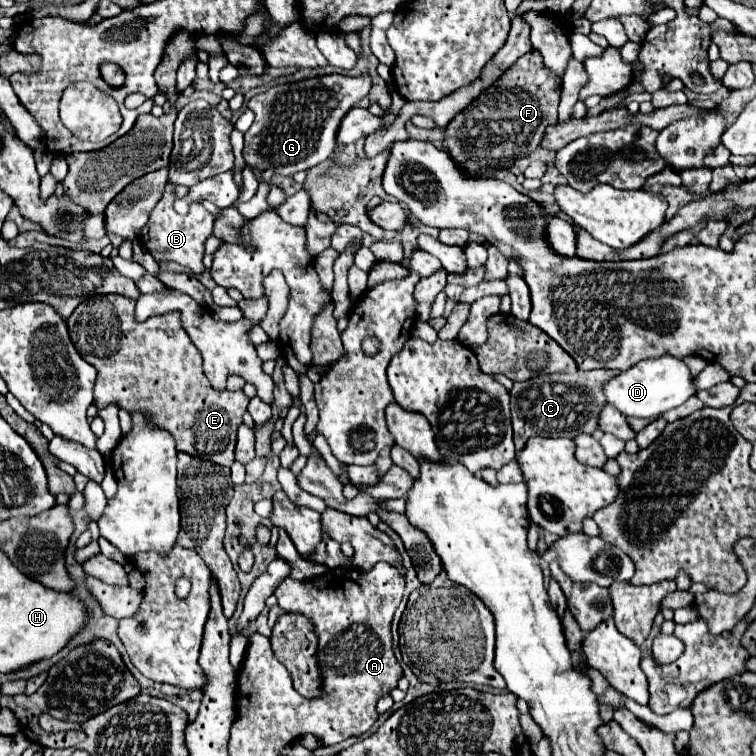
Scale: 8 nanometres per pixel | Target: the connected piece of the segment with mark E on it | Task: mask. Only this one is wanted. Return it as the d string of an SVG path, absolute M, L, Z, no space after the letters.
M119 294L91 296L89 300L83 300L81 306L75 308L75 312L67 318L71 342L75 344L81 358L91 366L95 366L97 370L97 382L95 382L97 408L103 410L109 404L117 404L129 414L143 412L149 420L153 420L157 428L167 430L175 438L177 452L211 460L219 466L231 466L235 460L233 452L235 452L237 428L243 422L243 412L247 410L249 398L243 394L243 390L217 392L207 382L207 376L203 374L201 366L201 354L197 354L193 342L189 342L189 338L185 336L179 312L154 316L139 324L133 320L133 308L135 300Z

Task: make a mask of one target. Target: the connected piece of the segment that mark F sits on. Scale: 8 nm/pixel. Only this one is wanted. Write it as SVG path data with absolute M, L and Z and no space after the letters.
M537 50L527 52L521 56L509 70L503 72L503 76L493 82L493 86L485 88L465 110L461 110L447 126L445 126L445 136L443 136L443 146L453 158L453 162L467 174L481 178L481 172L497 170L497 168L507 168L515 160L529 156L535 152L543 140L545 128L549 124L557 122L557 106L559 106L559 94L561 94L561 78L545 68L543 58Z

